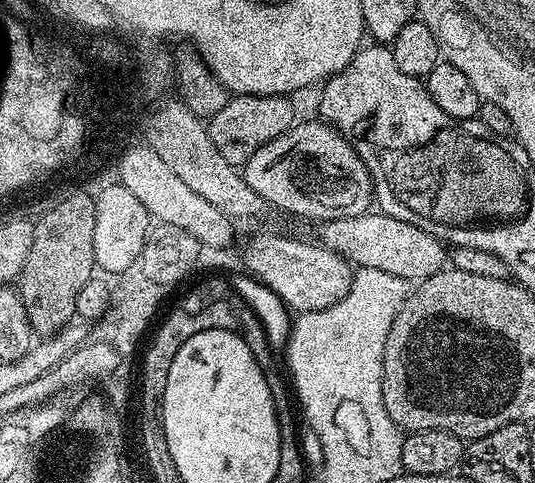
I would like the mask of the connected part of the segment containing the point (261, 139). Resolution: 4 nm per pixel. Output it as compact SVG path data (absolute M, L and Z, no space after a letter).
M234 95L220 113L208 120L212 145L220 149L220 157L235 165L245 164L262 145L278 138L296 123L294 107L284 95Z

